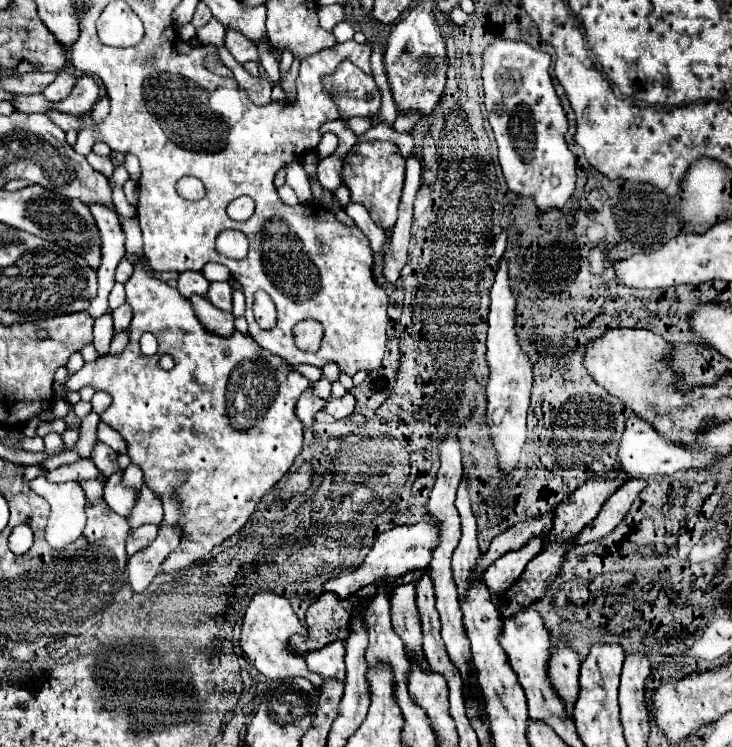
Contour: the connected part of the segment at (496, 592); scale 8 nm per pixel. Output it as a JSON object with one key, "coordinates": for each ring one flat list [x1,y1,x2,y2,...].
{"coordinates":[[531,538,523,548,513,550,509,554,503,554,499,560,495,560,483,574,483,584,493,596,501,596,507,592,509,586,513,586,521,572,525,570,527,562,537,556,543,550,543,538]]}

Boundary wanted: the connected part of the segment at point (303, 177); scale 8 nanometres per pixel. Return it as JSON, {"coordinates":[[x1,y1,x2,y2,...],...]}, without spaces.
{"coordinates":[[291,162,285,166,285,172,287,172,287,184,295,190,295,194,299,196,299,204,307,204,307,202,313,202,313,196,311,196,311,188,309,188,309,176,307,172,303,170,301,162]]}

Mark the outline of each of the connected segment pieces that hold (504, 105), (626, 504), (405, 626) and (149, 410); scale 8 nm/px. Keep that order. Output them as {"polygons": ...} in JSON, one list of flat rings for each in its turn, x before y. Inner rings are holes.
{"polygons":[[[499,36,491,42,483,52,483,88,485,88,485,108,489,116,489,124,495,132,495,140,499,146,499,164,503,168,503,176,507,180,509,190,523,196,533,196,539,210,563,208,569,196,575,190,575,156,567,148,567,118,561,106,559,96,555,94,551,76,549,76,551,56,543,50,533,48,521,40,507,40]],[[629,478,621,488,617,488,603,504,597,518,583,528,583,532,575,538,575,544,587,544,593,540,599,540,607,536,629,512,633,500,641,494,641,490,647,486,643,478]],[[399,584,395,586,393,594,389,596,391,602,391,622,395,632,401,636,405,650,413,648,417,656,423,656,421,652,421,618,415,604,415,586,413,584]],[[145,256,133,266,133,276,125,282,127,302,133,308,129,326,131,340,125,352,87,362,68,379,62,399,66,399,68,392,79,391,84,386,111,394,113,402,109,410,101,414,101,420,125,438,131,462,143,470,145,484,159,496,165,510,159,528,177,526,183,532,177,550,173,550,161,564,161,572,167,574,205,558,217,544,239,532,251,518,257,502,293,466,303,448,303,424,297,420,293,408,311,382,279,356,257,348,257,342,251,336,243,336,235,330,231,338,221,338,205,330,193,314,191,302,183,298,177,288,169,288,167,282,153,278,155,270],[143,332,155,334,159,342,159,352,155,356,141,354,139,338],[163,354,173,356,173,370,163,370,159,366]]]}

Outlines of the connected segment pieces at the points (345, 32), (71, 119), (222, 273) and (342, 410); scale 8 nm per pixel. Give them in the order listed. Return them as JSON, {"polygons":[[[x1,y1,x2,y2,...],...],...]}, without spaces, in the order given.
{"polygons":[[[341,22,341,24,337,24,337,28,335,28,333,32,335,32,335,36,337,36,339,42,345,42,345,40,353,38,353,34,355,34,355,30,353,30,353,26,351,26,349,22]],[[47,110,45,114,47,114,49,120,53,120,63,132,69,132,69,130,81,130,81,122,83,122,81,116,67,114,67,112,57,112,57,110]],[[209,262,209,264,205,264,203,266,203,270,201,270,201,274,207,278,207,280,229,280,231,278,231,274,229,274,229,270,225,268,225,266,221,266,221,264,217,264,217,262]],[[347,392,341,398,329,398,325,412,331,414,333,418,347,418,355,408,355,396,351,392]]]}

